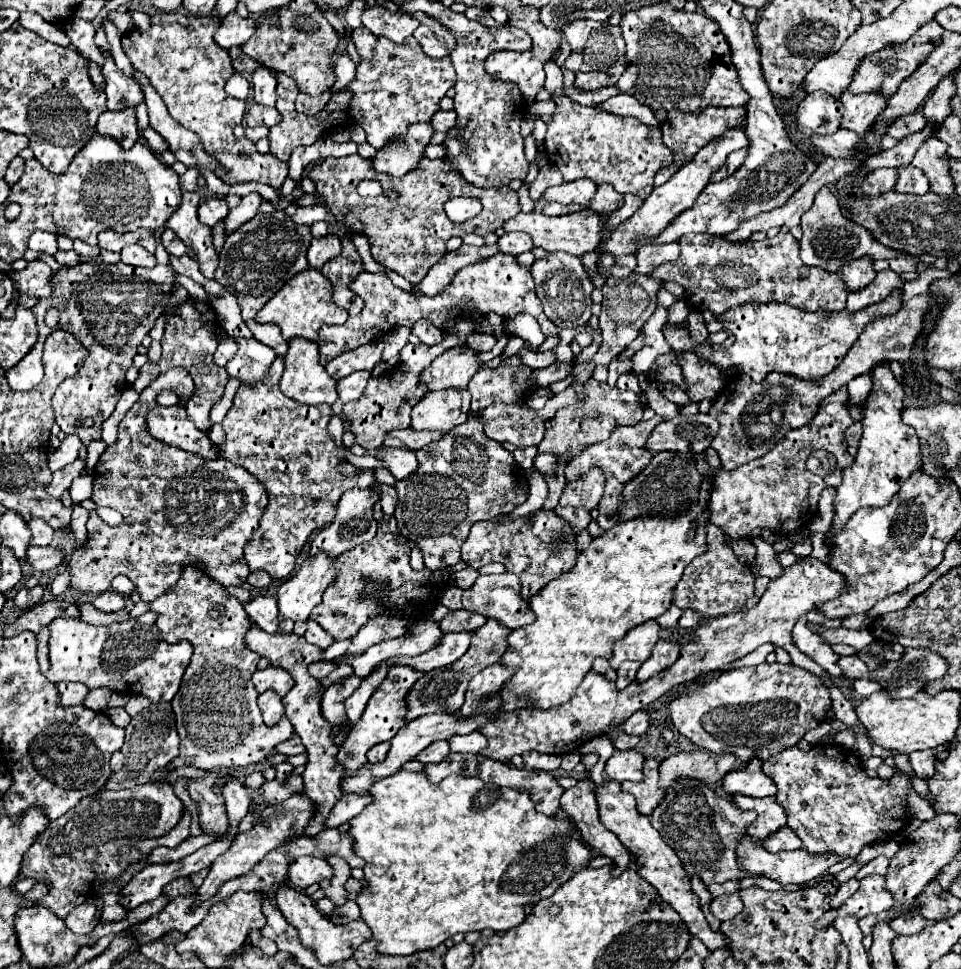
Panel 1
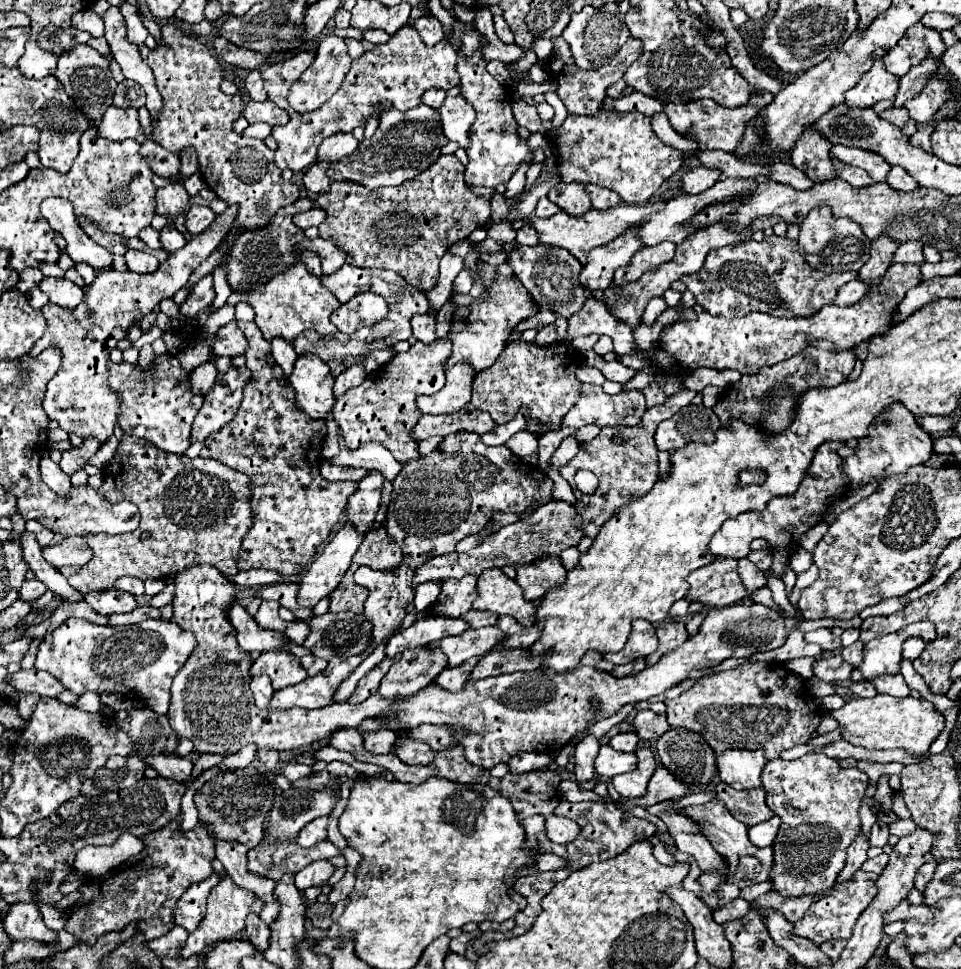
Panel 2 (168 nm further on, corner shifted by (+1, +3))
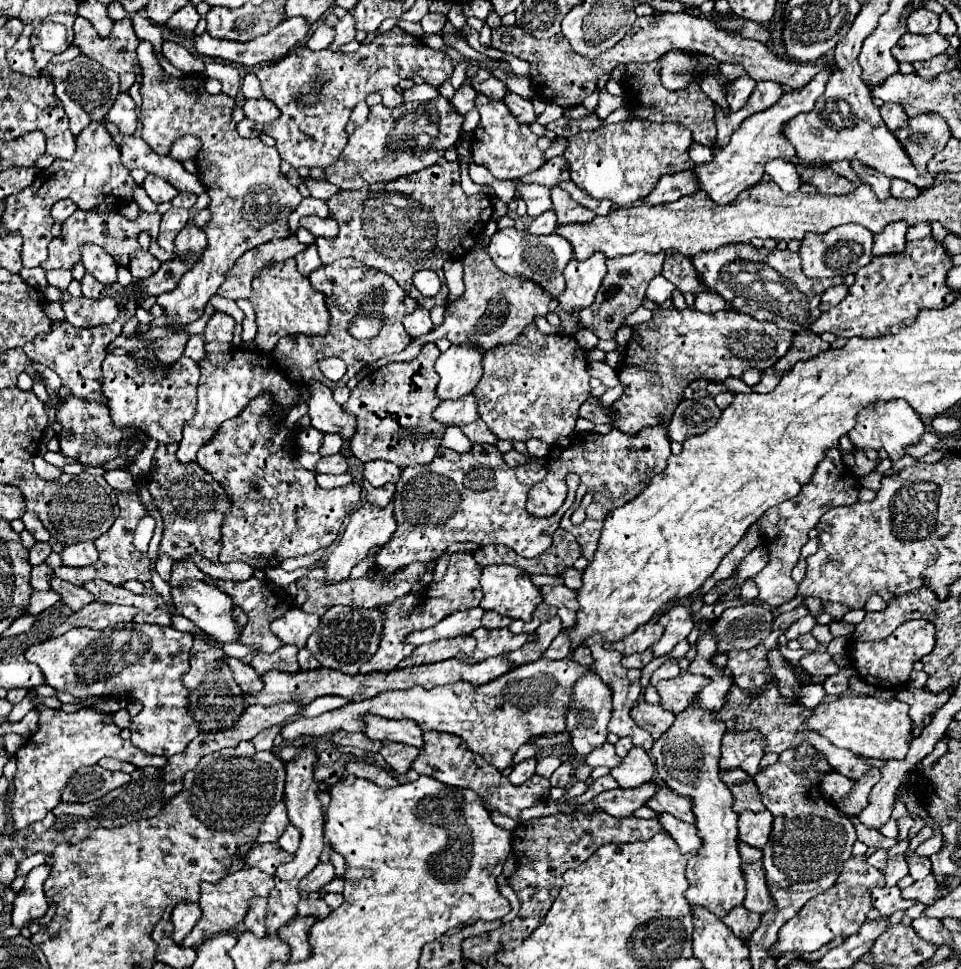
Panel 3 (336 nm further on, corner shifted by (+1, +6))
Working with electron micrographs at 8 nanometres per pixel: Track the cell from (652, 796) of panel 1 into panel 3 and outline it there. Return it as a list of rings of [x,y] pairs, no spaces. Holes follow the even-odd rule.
[[[634,746],[622,764],[610,772],[610,776],[618,782],[620,788],[636,788],[654,778],[654,770],[656,766],[648,752],[642,746]]]

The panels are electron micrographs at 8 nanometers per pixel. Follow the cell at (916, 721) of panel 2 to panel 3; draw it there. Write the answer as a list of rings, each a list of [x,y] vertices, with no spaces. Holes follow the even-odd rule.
[[[838,696],[832,702],[822,702],[814,708],[814,714],[804,722],[802,730],[816,730],[826,736],[834,746],[848,748],[854,754],[880,760],[902,760],[914,740],[914,722],[908,714],[910,706],[898,698],[880,700],[876,696]]]

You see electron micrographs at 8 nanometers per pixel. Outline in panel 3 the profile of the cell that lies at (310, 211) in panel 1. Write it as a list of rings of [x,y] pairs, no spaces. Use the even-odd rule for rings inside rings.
[[[304,216],[300,220],[300,226],[310,230],[314,236],[326,236],[334,238],[338,234],[338,224],[334,218],[320,218],[320,216]]]

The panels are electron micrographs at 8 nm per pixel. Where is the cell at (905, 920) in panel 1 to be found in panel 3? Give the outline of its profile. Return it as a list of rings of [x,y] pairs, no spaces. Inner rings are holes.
[[[884,886],[884,888],[874,888],[872,890],[872,904],[874,904],[874,908],[880,910],[882,916],[890,916],[896,910],[906,910],[906,908],[914,906],[916,902],[904,900],[898,886],[892,886],[892,888]]]

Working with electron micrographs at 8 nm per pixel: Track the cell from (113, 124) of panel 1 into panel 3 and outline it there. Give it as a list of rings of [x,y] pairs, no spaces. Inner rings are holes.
[[[118,94],[114,106],[110,108],[110,112],[106,114],[104,120],[116,124],[122,134],[128,134],[128,136],[134,134],[138,116],[136,116],[136,104],[130,98],[130,94]]]

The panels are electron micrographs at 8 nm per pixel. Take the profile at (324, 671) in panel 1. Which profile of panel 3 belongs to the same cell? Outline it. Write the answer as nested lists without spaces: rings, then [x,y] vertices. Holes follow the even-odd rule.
[[[302,648],[298,652],[298,664],[300,664],[302,670],[316,670],[316,668],[320,668],[320,662],[316,662],[316,658],[306,648]]]

